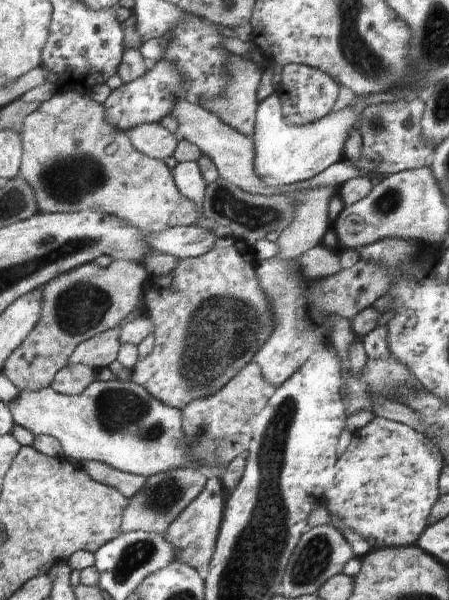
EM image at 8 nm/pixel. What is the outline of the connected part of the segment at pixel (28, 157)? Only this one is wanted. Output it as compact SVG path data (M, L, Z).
M61 90L59 94L41 102L40 107L24 120L21 135L25 139L25 157L17 176L32 187L40 212L71 214L100 211L104 215L126 219L126 223L132 223L145 234L198 223L197 204L181 194L173 178L173 170L164 161L138 151L129 136L109 122L103 104L92 100L86 92Z

